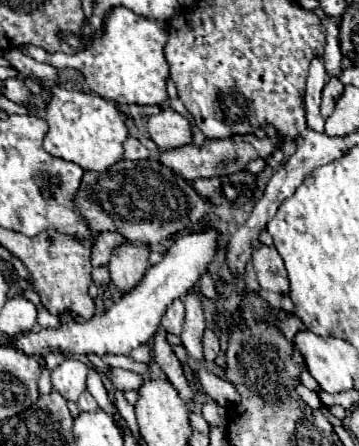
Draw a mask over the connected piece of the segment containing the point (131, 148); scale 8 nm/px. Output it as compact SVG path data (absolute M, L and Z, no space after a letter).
M127 139L125 141L125 159L147 159L149 157L149 151L147 151L147 147L143 147L141 143L139 143L139 139Z

